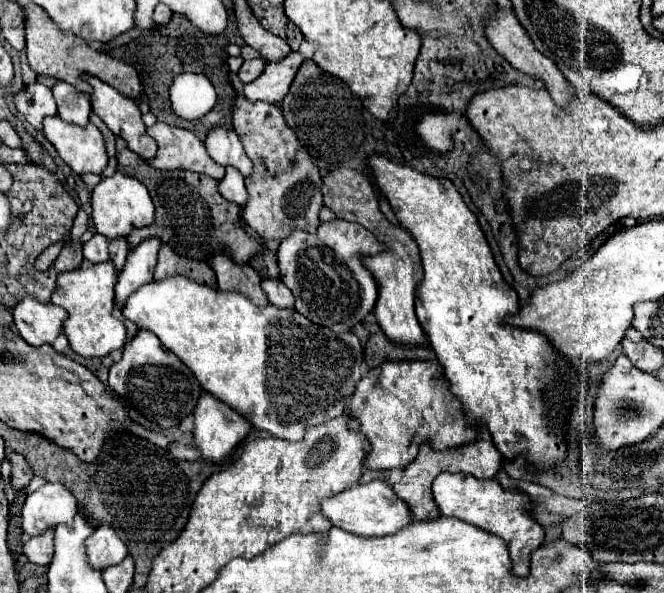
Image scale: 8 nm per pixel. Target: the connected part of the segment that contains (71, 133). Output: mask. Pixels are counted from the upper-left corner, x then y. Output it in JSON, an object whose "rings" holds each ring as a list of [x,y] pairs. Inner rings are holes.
{"rings":[[[48,116],[44,118],[42,134],[76,174],[100,174],[108,164],[104,138],[94,124],[76,126],[58,116]]]}

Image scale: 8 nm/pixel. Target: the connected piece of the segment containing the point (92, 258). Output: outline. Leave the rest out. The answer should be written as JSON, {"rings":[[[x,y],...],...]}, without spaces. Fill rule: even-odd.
{"rings":[[[94,234],[92,240],[88,240],[84,244],[84,258],[88,262],[108,262],[110,256],[108,256],[108,238],[100,236],[100,234]]]}

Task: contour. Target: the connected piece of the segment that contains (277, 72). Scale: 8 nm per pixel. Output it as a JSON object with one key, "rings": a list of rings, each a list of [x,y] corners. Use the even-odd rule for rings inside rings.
{"rings":[[[290,52],[280,62],[268,62],[262,76],[256,78],[252,84],[244,86],[246,98],[250,102],[258,102],[258,100],[264,100],[270,104],[282,102],[304,60],[306,58],[300,52]]]}

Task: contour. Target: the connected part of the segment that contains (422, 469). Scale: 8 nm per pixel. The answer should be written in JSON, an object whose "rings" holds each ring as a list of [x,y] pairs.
{"rings":[[[480,426],[480,432],[478,432],[478,438],[470,444],[464,444],[460,448],[446,448],[446,450],[432,450],[430,442],[424,442],[420,446],[420,454],[416,456],[414,462],[408,464],[408,468],[404,470],[404,478],[402,482],[394,484],[394,492],[398,498],[402,498],[410,510],[412,510],[412,516],[416,520],[426,520],[432,516],[432,512],[436,510],[436,502],[432,498],[432,482],[434,478],[440,474],[440,472],[460,472],[460,474],[472,474],[480,480],[484,478],[494,478],[498,474],[498,470],[502,468],[502,454],[496,450],[488,430],[484,426]]]}

